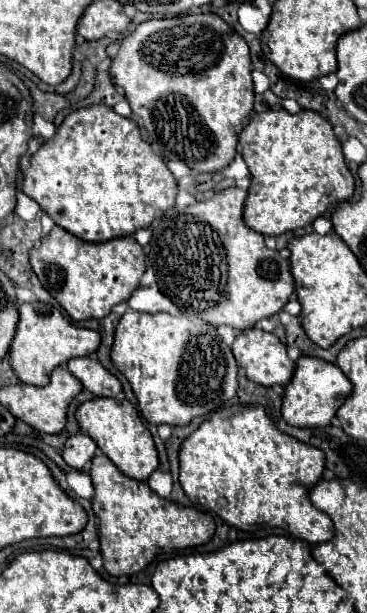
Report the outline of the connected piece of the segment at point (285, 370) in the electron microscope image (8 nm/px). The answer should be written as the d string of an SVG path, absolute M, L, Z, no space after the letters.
M248 329L236 335L232 343L232 353L236 357L236 363L246 371L246 377L258 385L270 387L270 385L286 385L292 379L294 373L294 361L286 355L286 345L280 343L280 339L274 333L262 331L262 329Z

